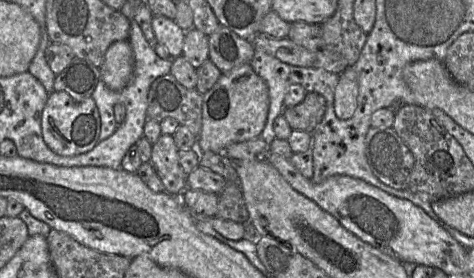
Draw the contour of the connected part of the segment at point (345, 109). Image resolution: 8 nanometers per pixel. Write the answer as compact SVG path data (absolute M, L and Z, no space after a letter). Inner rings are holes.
M352 66L339 74L339 81L334 93L334 111L339 119L351 118L357 109L359 94L358 77Z

